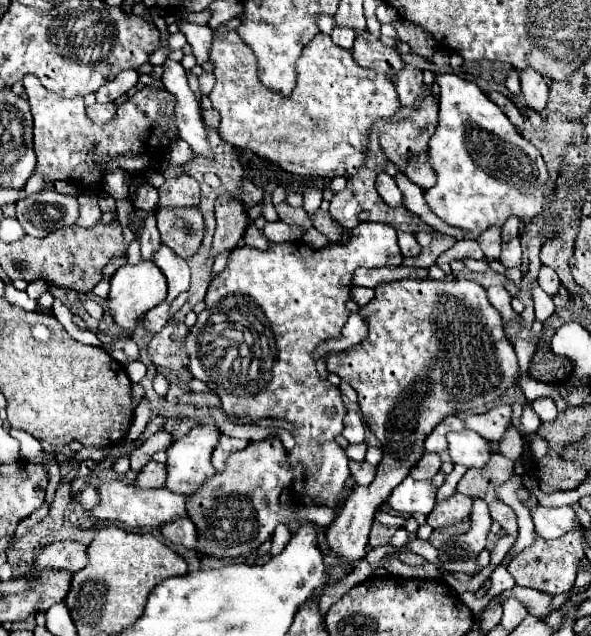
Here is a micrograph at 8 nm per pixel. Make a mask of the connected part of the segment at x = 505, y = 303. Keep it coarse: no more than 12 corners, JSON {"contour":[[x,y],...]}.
{"contour":[[503,285],[489,287],[489,303],[505,325],[517,315]]}

